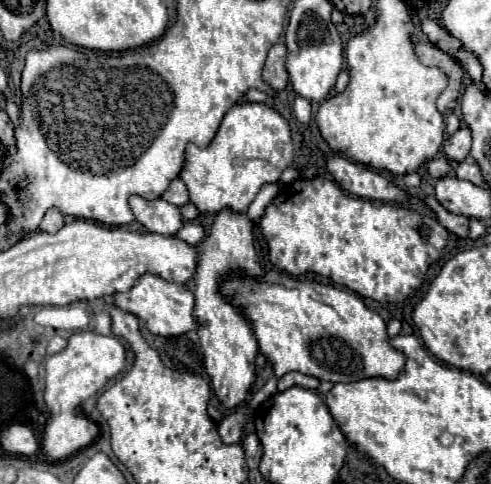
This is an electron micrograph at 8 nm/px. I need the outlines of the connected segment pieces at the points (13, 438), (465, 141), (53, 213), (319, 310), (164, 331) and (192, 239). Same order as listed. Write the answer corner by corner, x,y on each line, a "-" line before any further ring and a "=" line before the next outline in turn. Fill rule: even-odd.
11,424
1,432
1,446
8,453
20,456
34,455
40,447
31,428
23,424
=
461,126
455,134
447,136
447,140
443,142
443,152
447,154
449,160
457,160
461,162
471,148
471,130
467,126
=
51,208
47,214
45,214
45,218
43,218
43,222
41,222
41,230
43,232
57,232
61,226
65,224
65,216
57,210
57,208
=
269,272
261,280
229,276
223,282
223,292
231,296
233,304
243,308
247,320
253,324
259,350
273,364
273,378
269,378
269,382
251,396
253,408
257,408
263,400
273,396
277,392
277,380
291,370
297,370
301,374
319,380
329,380
329,382
357,382
365,378
395,380
405,368
405,354
391,346
391,338
387,334
387,326
383,318
377,312
369,310
363,304
363,300
353,292
333,288
331,284
317,284
305,278
297,280
279,272
=
141,274
137,284
131,290
115,292
111,298
113,298
111,300
113,306
135,314
139,320
143,320
147,330
153,334
179,336
179,334
185,334
185,332
197,328
197,324
193,320
193,302
195,302
193,292
185,284
169,282
157,274
=
185,222
183,228
175,234
177,238
181,238
187,244
197,244
203,238
203,228
201,224
193,224
193,222

